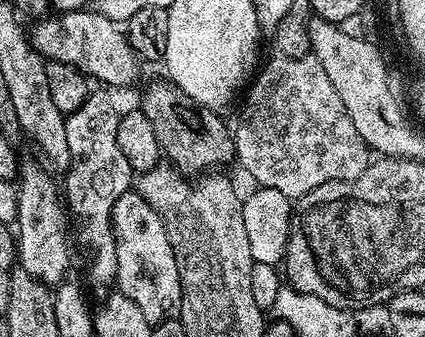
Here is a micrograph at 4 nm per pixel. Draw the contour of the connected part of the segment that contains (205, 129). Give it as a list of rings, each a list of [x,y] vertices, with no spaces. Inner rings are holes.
[[[163,80],[148,85],[142,94],[140,108],[152,124],[161,153],[168,156],[167,161],[181,173],[202,174],[233,161],[235,139],[229,126],[224,124],[224,118],[206,108],[198,109],[174,83]]]

